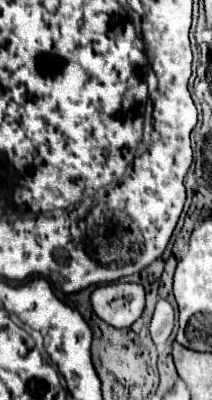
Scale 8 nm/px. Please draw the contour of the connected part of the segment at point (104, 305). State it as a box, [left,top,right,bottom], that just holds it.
[91,283,145,329]

